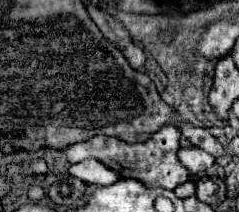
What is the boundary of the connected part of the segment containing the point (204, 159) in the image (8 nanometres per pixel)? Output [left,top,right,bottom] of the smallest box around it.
[178,146,214,174]

